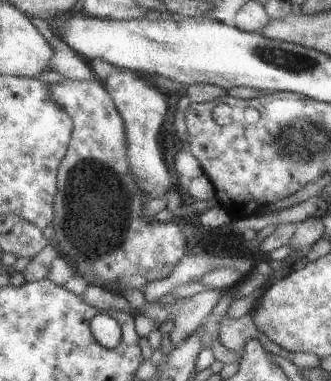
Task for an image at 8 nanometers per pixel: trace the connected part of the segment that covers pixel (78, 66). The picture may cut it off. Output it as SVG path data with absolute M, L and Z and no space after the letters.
M28 17L28 21L38 29L38 32L52 47L52 57L48 59L50 71L57 72L67 79L93 79L93 71L88 65L50 30L47 22L40 18Z

